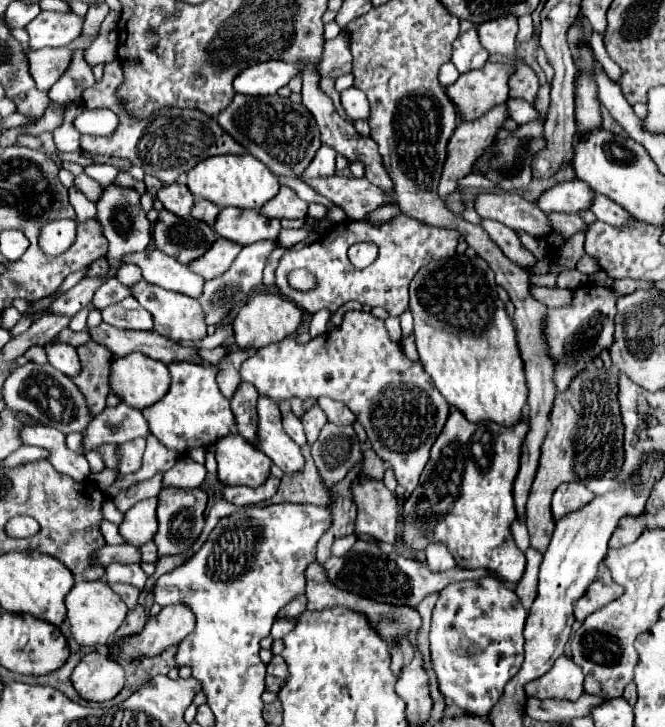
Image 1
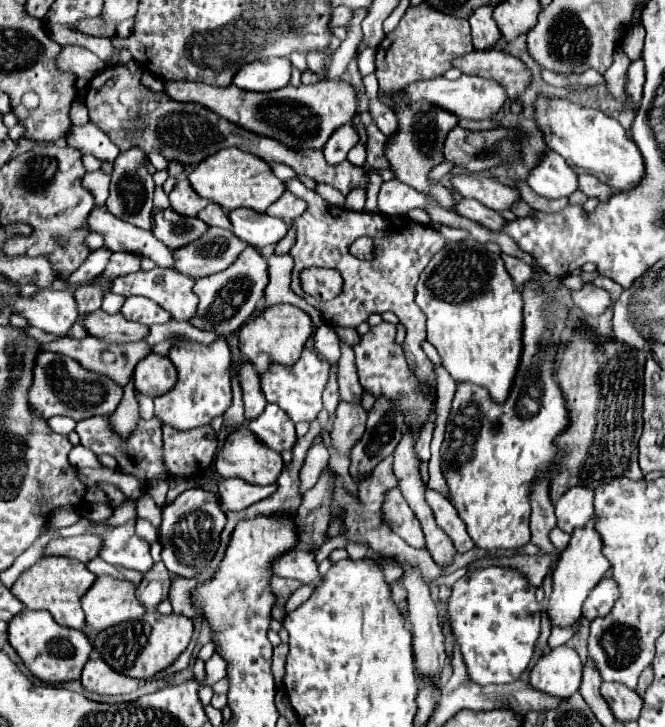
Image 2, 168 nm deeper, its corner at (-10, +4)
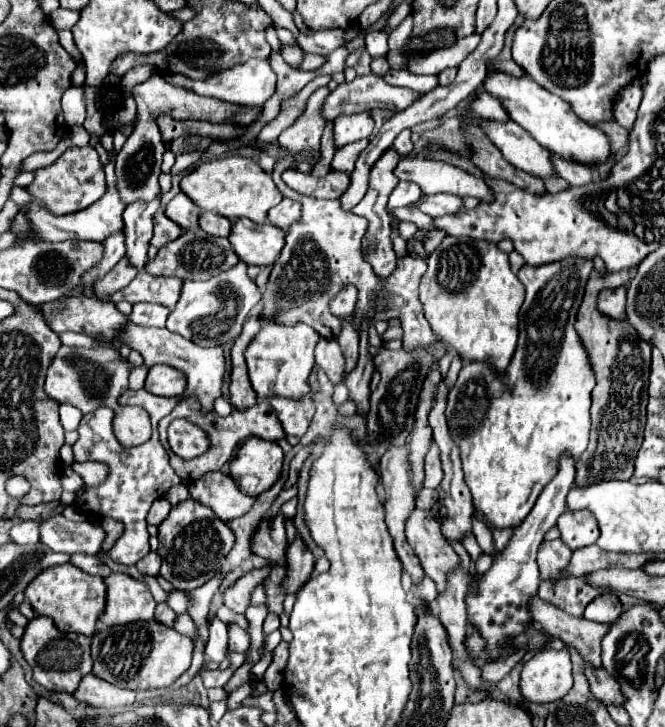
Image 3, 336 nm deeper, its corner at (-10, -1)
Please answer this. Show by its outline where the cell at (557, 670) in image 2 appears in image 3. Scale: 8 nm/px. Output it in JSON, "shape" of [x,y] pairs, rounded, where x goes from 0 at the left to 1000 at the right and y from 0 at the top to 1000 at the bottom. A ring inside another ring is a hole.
{"shape":[[[820,893],[805,898],[783,923],[780,950],[792,964],[826,967],[850,959],[862,945],[856,893]]]}

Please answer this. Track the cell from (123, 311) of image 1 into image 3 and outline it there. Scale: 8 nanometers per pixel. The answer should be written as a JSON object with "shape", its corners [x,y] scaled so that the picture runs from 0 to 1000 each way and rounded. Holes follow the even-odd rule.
{"shape":[[[203,417],[194,433],[194,439],[203,447],[218,447],[218,450],[248,450],[251,436],[254,436],[254,425],[233,417]]]}

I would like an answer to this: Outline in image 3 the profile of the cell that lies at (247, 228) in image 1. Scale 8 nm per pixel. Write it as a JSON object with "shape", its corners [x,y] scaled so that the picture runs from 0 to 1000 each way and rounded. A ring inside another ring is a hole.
{"shape":[[[356,301],[350,307],[344,331],[362,359],[371,365],[402,367],[411,365],[429,337],[429,318],[408,307]]]}

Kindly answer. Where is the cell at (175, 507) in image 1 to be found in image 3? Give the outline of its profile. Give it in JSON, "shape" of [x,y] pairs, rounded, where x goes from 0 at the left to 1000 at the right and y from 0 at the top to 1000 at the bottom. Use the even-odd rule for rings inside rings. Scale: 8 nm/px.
{"shape":[[[290,686],[272,689],[254,706],[254,711],[239,722],[239,755],[245,769],[242,791],[272,813],[287,813],[320,796],[338,774],[341,761],[353,747],[350,730],[317,706],[317,700],[299,695]]]}

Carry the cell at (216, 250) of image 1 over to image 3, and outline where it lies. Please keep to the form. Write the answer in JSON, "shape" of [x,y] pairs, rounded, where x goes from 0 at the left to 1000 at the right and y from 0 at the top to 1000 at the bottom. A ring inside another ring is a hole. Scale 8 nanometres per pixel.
{"shape":[[[302,315],[278,318],[263,331],[254,331],[245,343],[236,345],[230,356],[221,359],[218,373],[227,378],[248,378],[248,381],[269,381],[269,384],[314,384],[323,381],[350,365],[356,365],[359,354],[353,351],[344,329],[311,323]]]}

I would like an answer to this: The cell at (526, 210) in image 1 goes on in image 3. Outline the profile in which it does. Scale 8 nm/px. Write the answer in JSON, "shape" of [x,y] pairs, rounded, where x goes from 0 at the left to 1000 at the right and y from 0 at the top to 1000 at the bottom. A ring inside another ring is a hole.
{"shape":[[[633,216],[603,219],[594,230],[594,243],[627,252],[636,265],[681,265],[690,271],[708,268],[729,276],[741,271],[726,246],[711,243],[702,235],[666,221]]]}

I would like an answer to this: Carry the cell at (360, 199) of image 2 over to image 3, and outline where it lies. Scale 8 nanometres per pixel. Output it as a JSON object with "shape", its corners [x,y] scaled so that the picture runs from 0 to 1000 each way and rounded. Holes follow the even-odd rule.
{"shape":[[[546,191],[546,194],[537,194],[537,197],[528,197],[528,199],[519,199],[516,205],[507,205],[504,216],[501,216],[501,232],[513,232],[513,235],[522,235],[528,241],[528,235],[534,232],[534,221],[540,216],[540,210],[555,199],[555,191]]]}

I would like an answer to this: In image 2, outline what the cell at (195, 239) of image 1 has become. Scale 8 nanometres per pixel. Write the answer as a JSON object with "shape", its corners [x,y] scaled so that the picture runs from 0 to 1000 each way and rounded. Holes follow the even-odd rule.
{"shape":[[[257,286],[236,292],[230,297],[230,305],[233,305],[230,322],[245,336],[251,336],[257,344],[275,341],[275,338],[299,330],[299,325],[305,325],[305,319],[311,319],[311,314],[314,314],[311,308],[305,308],[305,303],[269,297]]]}

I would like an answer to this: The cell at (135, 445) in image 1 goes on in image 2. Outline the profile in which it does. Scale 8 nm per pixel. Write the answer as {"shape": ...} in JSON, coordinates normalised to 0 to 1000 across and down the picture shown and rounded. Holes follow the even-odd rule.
{"shape":[[[203,536],[203,545],[209,553],[211,572],[218,578],[227,576],[232,572],[230,547],[218,545],[211,539],[206,539],[206,536]]]}

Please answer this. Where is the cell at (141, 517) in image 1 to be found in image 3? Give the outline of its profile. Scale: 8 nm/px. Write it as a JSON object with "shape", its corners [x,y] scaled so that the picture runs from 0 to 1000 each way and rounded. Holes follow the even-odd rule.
{"shape":[[[35,717],[17,725],[17,744],[20,747],[56,747],[59,744],[59,719]]]}

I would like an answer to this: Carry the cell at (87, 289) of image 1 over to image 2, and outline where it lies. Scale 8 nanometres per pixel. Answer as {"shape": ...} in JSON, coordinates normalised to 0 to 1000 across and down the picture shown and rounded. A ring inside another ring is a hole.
{"shape":[[[176,347],[167,352],[158,374],[155,374],[155,382],[158,385],[173,385],[179,380],[188,380],[188,377],[197,377],[197,374],[206,374],[209,371],[209,360],[212,355],[203,352],[203,349],[191,349],[191,347]]]}

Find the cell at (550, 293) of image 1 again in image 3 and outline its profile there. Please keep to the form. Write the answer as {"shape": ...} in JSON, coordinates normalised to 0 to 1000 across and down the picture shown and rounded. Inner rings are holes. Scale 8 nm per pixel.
{"shape":[[[940,395],[916,398],[901,406],[901,428],[922,436],[922,439],[937,439],[940,436]]]}

